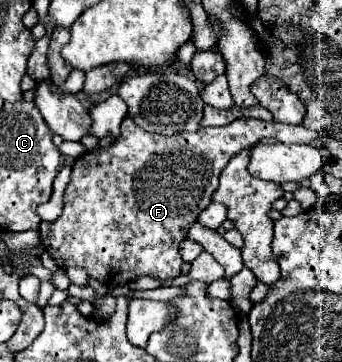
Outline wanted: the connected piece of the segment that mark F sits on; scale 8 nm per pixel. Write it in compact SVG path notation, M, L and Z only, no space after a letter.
M125 117L125 121L127 125L121 125L121 135L109 147L87 151L77 157L71 181L65 189L65 207L61 217L51 223L41 223L39 227L41 245L53 257L57 267L83 267L93 279L109 287L127 285L141 275L173 279L181 273L183 259L179 255L179 243L187 237L187 231L197 221L199 213L211 203L211 195L219 185L223 167L241 149L255 147L263 137L273 137L281 143L311 143L321 135L313 129L305 129L303 125L237 119L225 127L201 127L195 133L177 133L167 137L143 131L131 121L131 117Z

